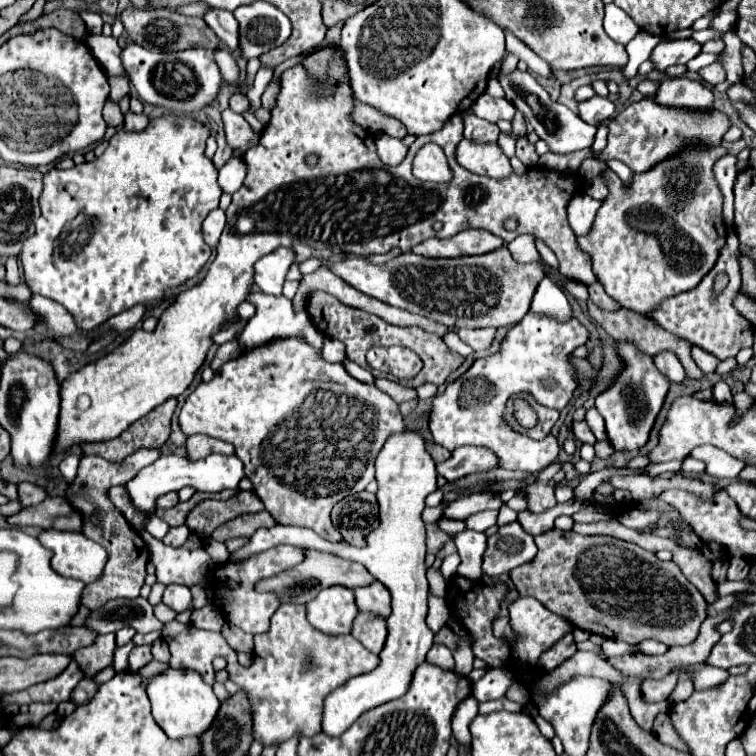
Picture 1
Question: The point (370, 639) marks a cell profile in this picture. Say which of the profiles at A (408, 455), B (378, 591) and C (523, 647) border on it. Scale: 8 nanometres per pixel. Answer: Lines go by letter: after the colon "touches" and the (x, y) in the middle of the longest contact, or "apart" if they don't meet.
A: touches (386, 635)
B: touches (373, 611)
C: apart

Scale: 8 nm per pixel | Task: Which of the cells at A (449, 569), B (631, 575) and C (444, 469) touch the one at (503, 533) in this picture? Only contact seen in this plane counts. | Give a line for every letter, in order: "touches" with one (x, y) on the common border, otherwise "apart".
A: apart
B: touches (530, 559)
C: apart

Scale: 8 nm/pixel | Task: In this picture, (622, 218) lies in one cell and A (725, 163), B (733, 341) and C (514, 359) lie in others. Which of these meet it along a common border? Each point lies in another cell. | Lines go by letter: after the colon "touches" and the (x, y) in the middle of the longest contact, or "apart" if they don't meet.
A: touches (719, 190)
B: touches (699, 282)
C: apart

